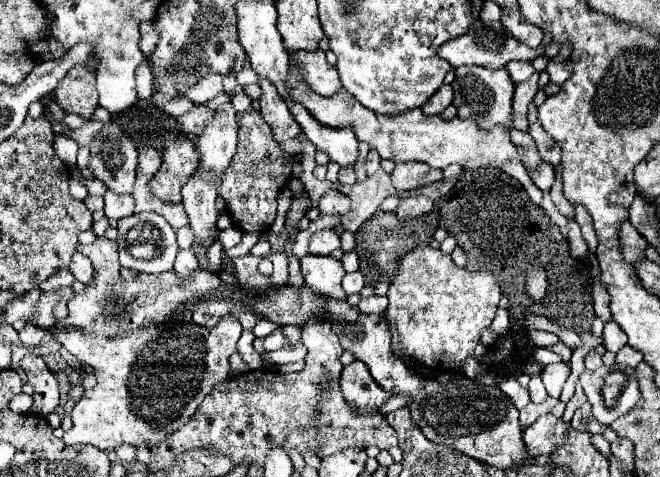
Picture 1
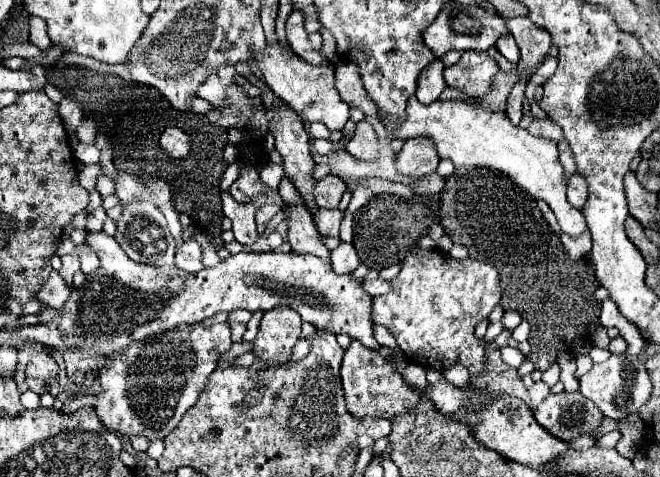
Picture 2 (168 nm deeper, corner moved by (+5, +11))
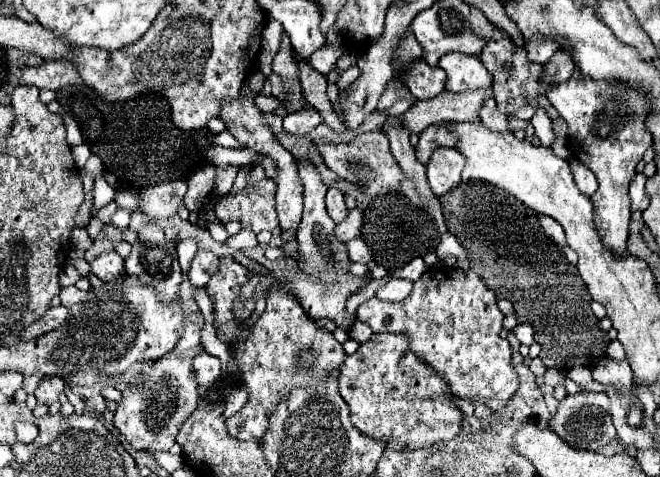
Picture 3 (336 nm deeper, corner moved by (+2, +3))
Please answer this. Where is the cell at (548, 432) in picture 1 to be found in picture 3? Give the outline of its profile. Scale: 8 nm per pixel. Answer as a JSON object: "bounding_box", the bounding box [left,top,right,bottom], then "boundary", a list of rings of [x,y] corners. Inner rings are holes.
{"bounding_box":[549,393,615,451],"boundary":[[[575,393],[575,395],[567,395],[557,411],[553,413],[549,427],[571,447],[575,449],[589,449],[589,451],[597,451],[599,447],[607,445],[613,437],[615,437],[615,427],[613,421],[609,417],[609,399],[603,393]]]}

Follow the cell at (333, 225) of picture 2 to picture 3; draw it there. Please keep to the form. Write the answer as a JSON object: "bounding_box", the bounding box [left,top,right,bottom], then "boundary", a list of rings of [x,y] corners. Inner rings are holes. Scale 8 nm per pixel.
{"bounding_box":[335,209,363,243],"boundary":[[[359,209],[349,211],[349,215],[335,227],[335,237],[341,243],[355,239],[359,235],[359,231],[361,231],[361,221],[363,221],[363,213]]]}

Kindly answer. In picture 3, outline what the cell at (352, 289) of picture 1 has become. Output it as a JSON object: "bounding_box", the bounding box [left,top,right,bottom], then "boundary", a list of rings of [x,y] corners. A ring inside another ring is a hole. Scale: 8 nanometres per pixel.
{"bounding_box":[345,239,371,263],"boundary":[[[363,239],[347,241],[345,247],[347,247],[347,253],[349,253],[349,259],[351,259],[351,261],[359,261],[359,263],[369,263],[369,261],[371,261],[369,247],[365,245]]]}

